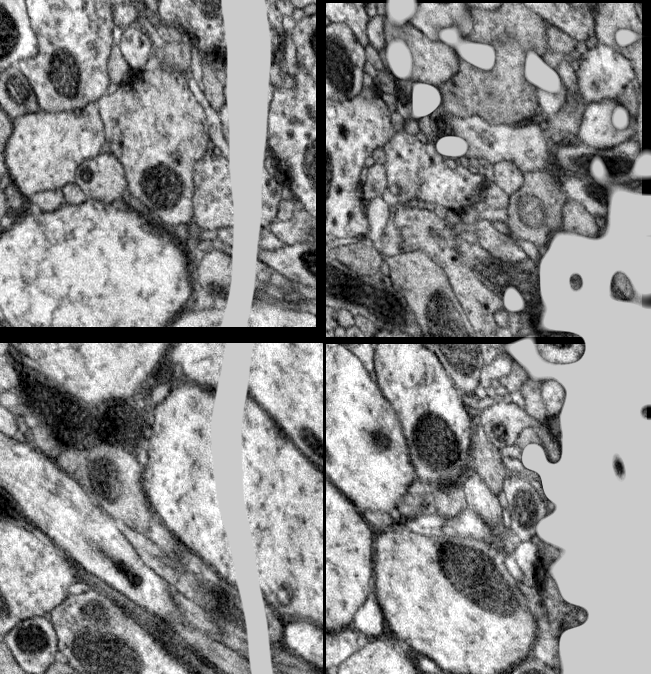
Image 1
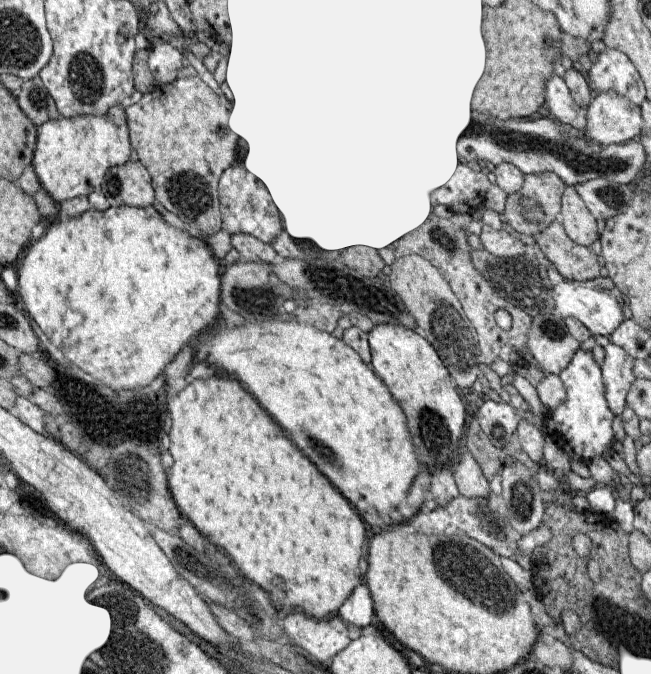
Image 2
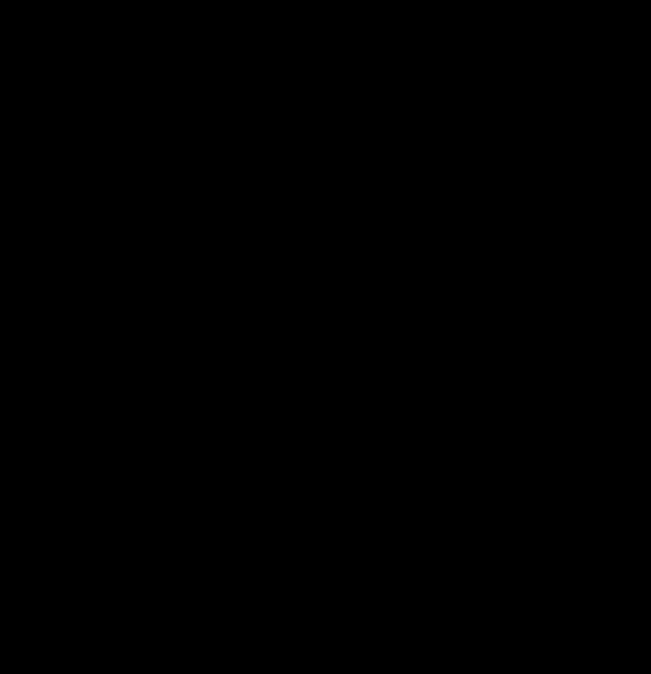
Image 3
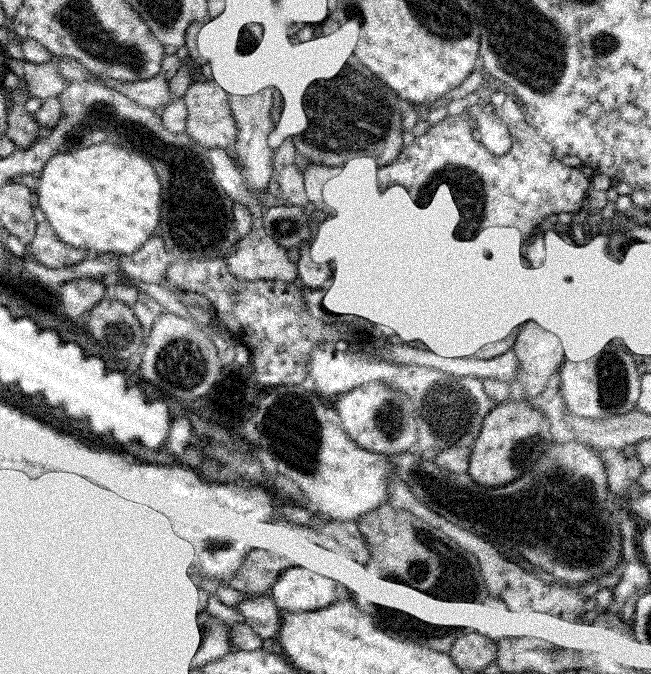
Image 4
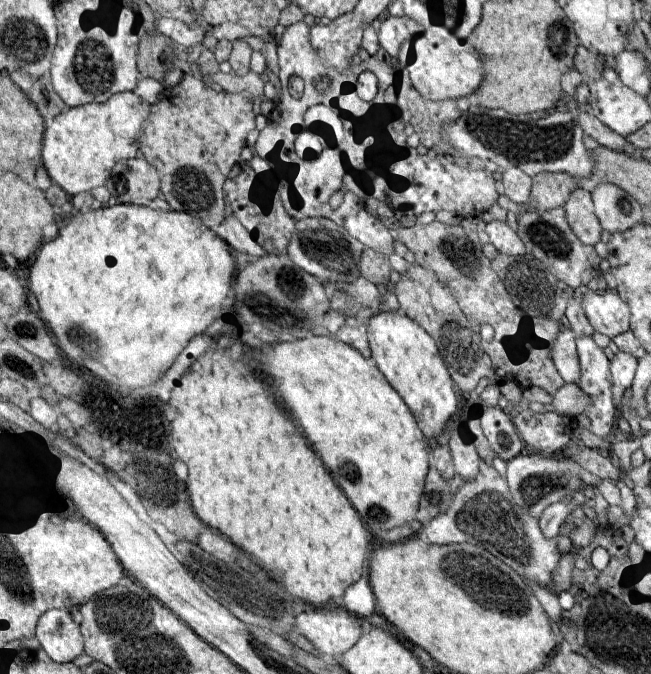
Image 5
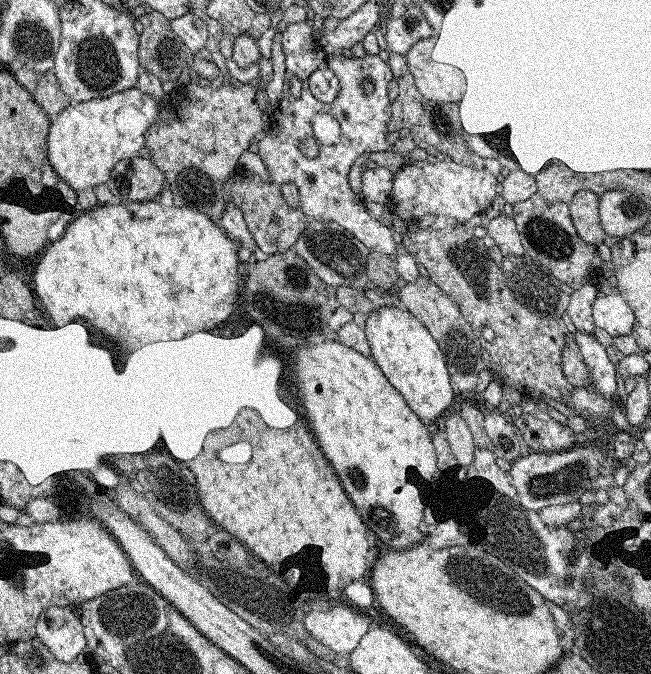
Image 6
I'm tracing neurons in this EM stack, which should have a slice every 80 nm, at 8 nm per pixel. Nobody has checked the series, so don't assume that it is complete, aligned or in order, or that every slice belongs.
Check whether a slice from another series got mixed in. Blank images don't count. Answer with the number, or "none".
4

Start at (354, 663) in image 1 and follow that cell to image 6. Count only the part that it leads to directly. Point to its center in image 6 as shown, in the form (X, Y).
(384, 660)

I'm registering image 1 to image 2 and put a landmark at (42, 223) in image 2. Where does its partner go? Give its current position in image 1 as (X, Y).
(15, 213)

